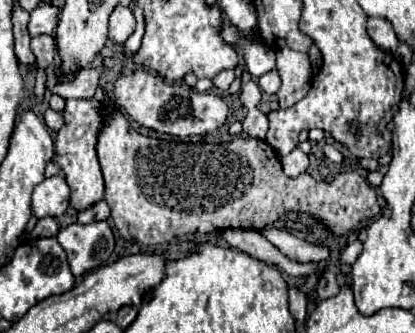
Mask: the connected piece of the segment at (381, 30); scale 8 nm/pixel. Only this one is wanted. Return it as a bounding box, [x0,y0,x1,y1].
[367,17,399,53]

